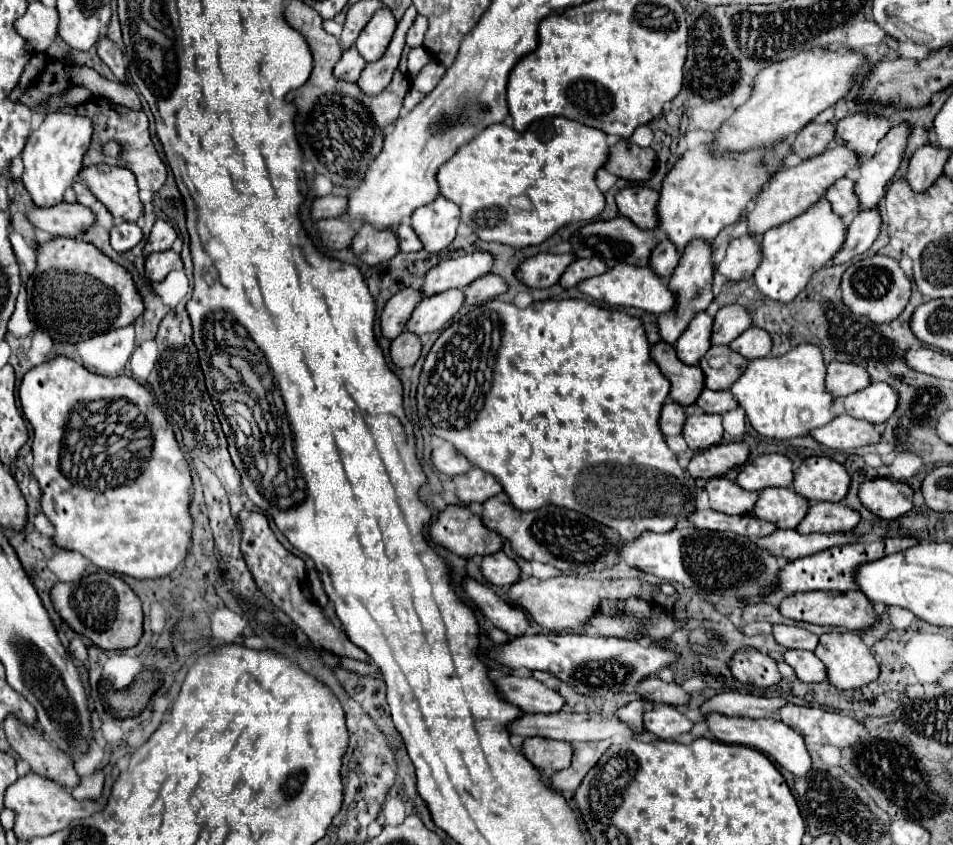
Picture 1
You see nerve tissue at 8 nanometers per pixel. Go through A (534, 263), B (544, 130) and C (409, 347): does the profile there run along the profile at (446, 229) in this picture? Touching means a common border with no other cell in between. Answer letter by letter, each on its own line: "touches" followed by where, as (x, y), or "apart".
A: apart
B: touches (454, 203)
C: apart

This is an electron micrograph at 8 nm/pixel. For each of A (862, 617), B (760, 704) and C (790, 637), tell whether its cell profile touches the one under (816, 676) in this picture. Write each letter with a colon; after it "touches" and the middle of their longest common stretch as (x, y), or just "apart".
A: apart
B: apart
C: touches (800, 649)

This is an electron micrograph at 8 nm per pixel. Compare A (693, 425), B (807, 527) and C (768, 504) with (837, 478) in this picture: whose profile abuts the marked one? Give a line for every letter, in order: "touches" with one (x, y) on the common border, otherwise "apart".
A: apart
B: touches (825, 501)
C: touches (799, 494)

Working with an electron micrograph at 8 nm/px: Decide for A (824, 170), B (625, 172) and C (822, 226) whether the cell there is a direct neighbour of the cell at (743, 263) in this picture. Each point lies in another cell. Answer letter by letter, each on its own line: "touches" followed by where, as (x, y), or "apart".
A: touches (753, 237)
B: apart
C: touches (759, 261)

